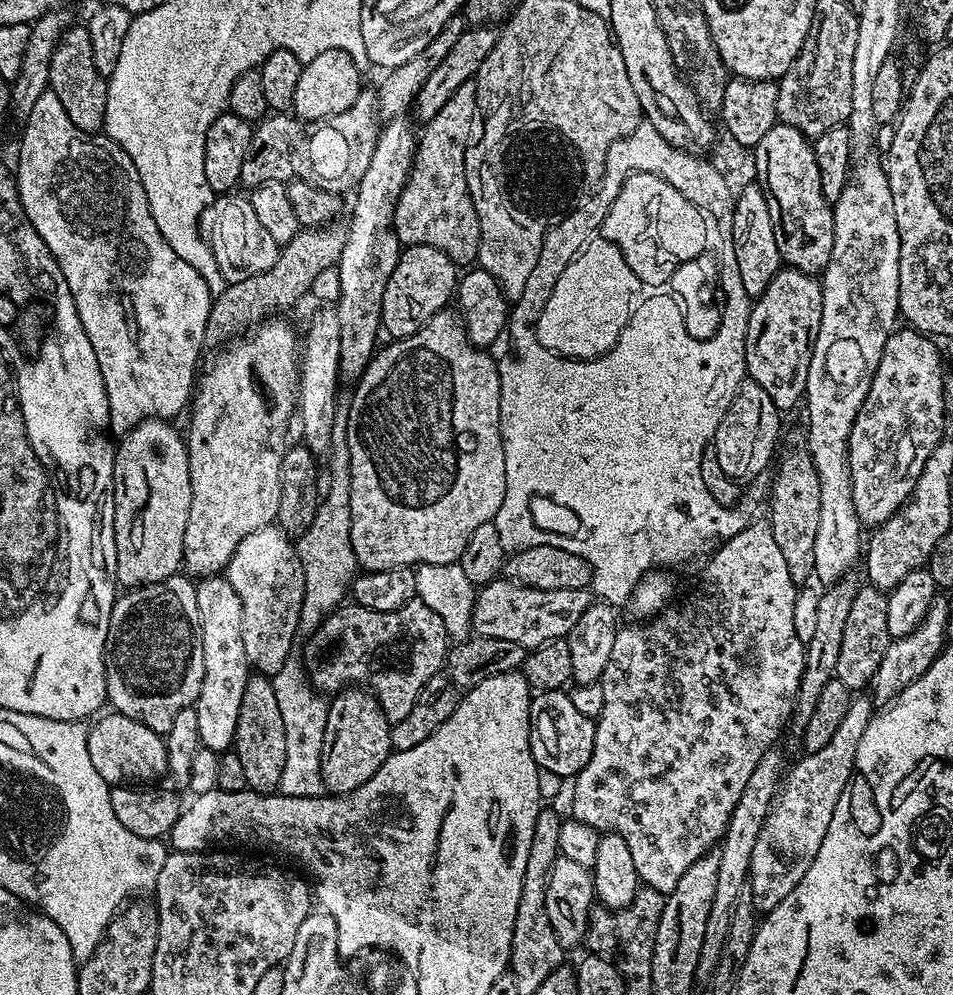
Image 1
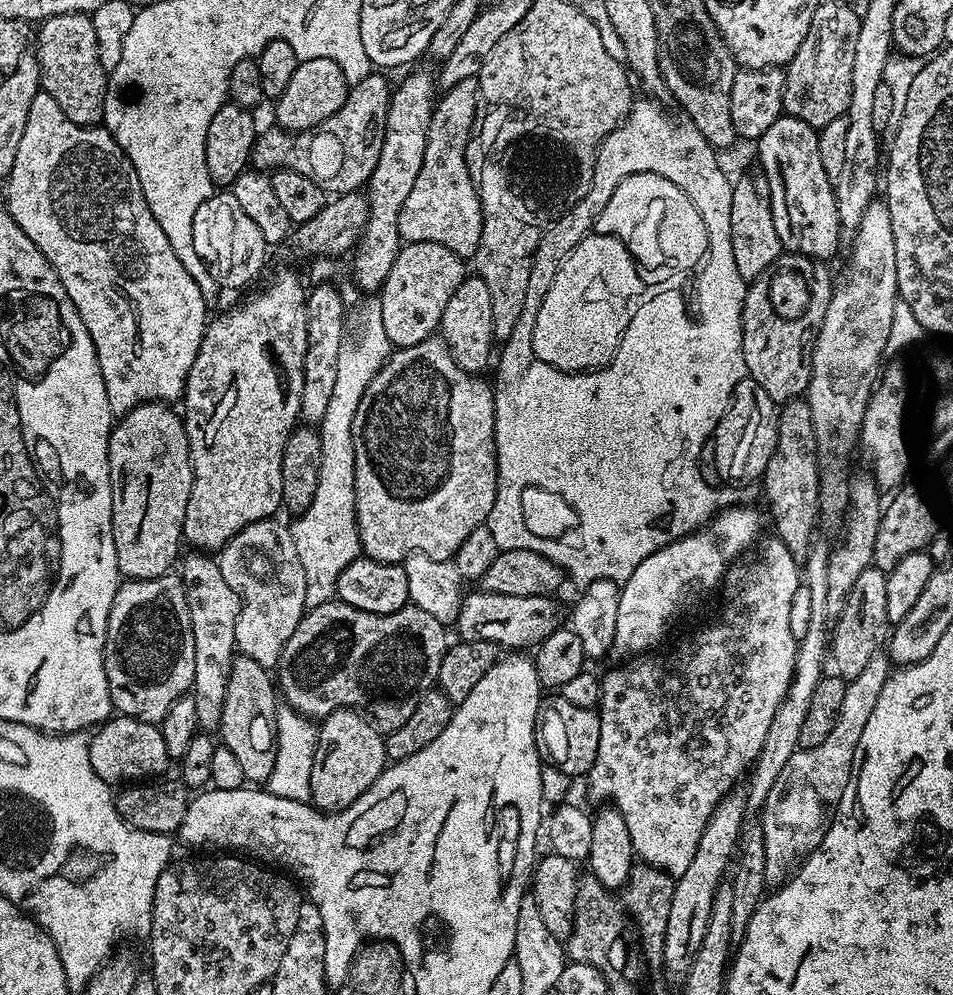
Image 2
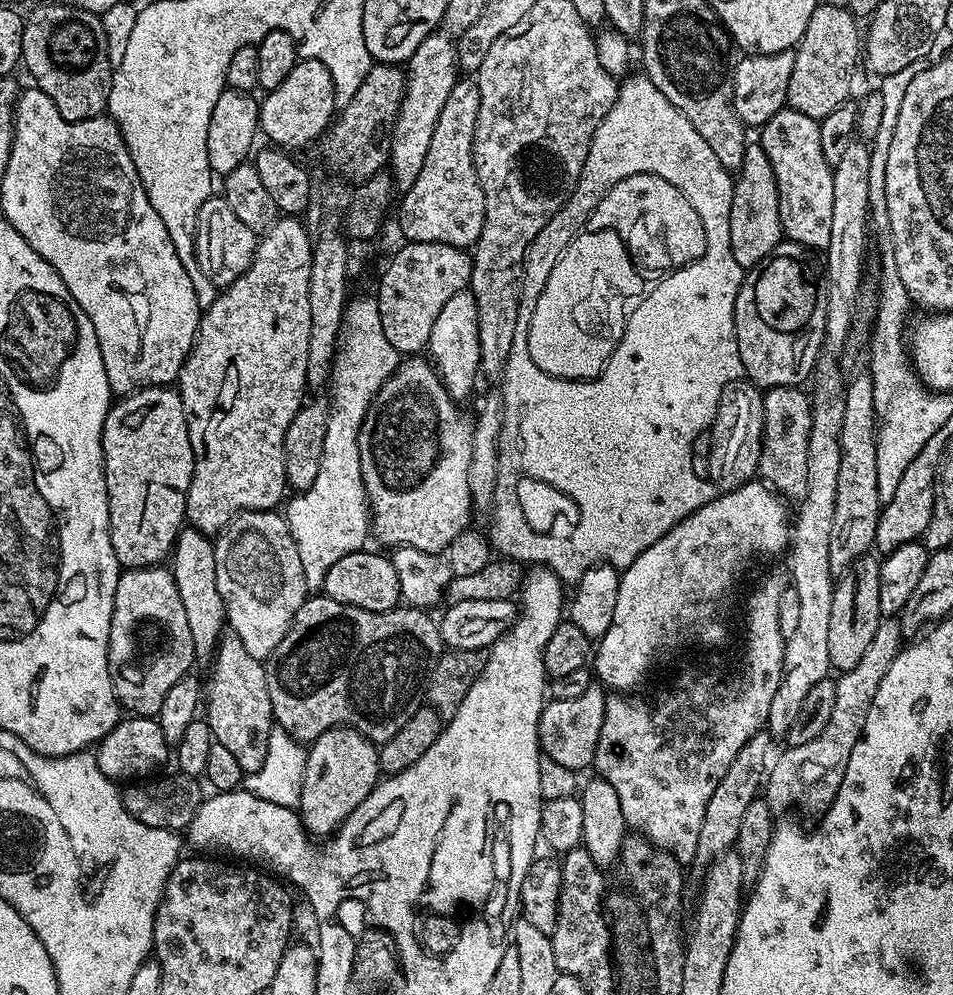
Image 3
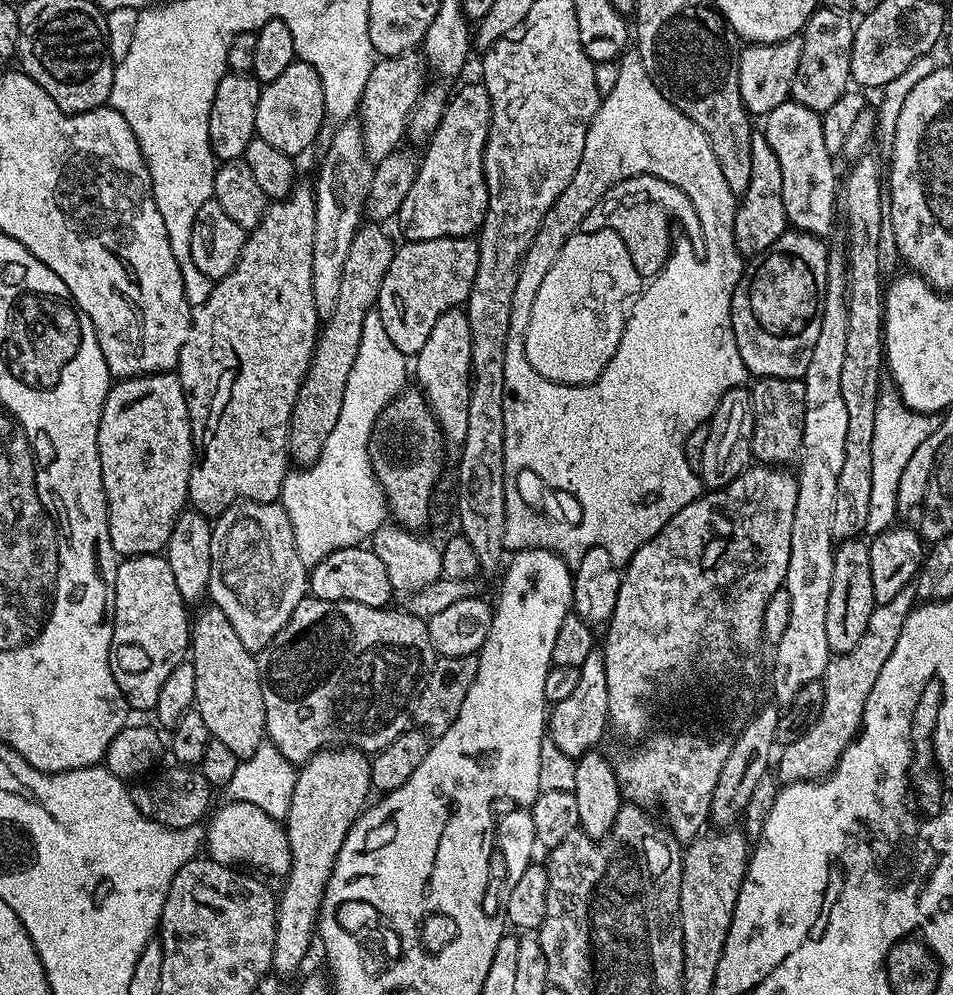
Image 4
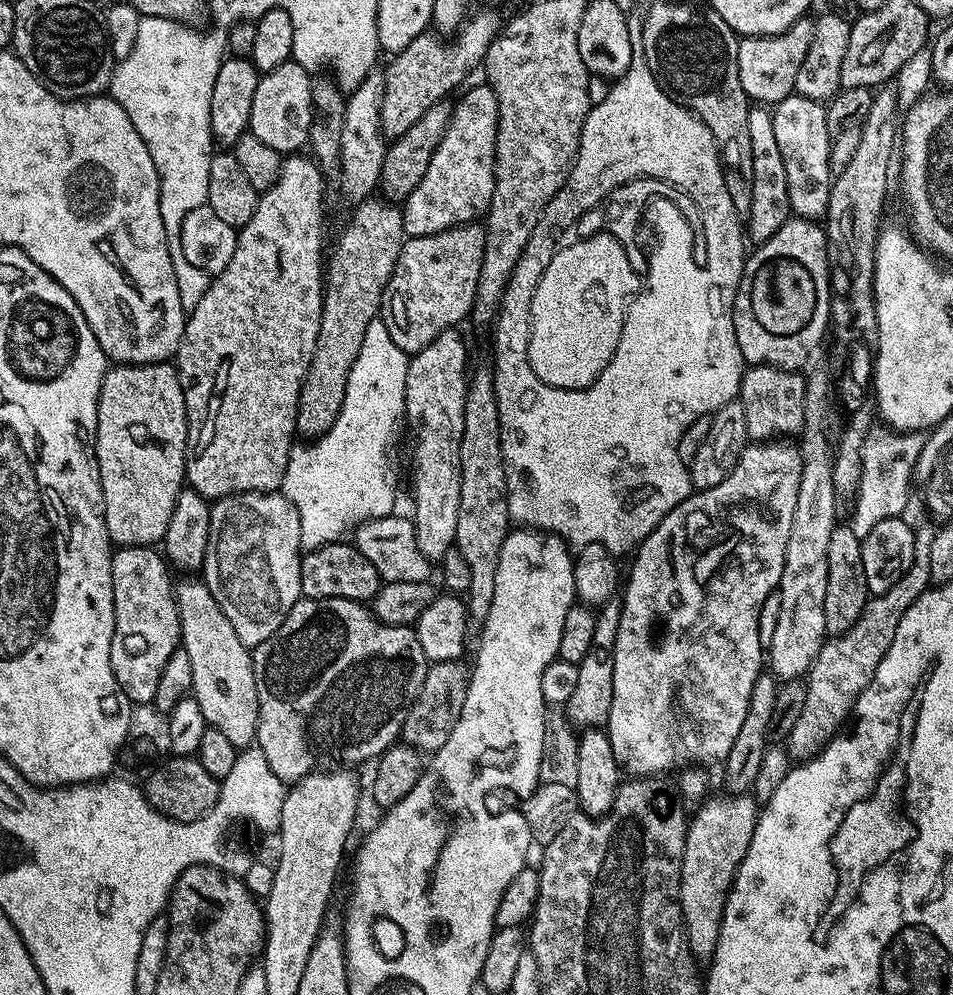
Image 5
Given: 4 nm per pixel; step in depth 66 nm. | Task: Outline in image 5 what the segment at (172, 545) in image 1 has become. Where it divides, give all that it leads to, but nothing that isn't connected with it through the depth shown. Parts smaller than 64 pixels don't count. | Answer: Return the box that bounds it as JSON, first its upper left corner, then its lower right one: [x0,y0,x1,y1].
[96,363,188,548]

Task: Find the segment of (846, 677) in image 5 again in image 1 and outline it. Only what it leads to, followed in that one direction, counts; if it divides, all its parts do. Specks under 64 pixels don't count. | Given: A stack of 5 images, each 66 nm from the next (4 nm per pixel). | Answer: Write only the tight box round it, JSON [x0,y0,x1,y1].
[747,695,873,913]

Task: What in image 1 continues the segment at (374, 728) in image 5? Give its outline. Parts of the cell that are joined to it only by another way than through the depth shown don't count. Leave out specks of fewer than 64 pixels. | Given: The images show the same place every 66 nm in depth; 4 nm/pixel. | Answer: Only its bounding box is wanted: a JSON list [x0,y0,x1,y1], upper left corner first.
[302,598,450,725]

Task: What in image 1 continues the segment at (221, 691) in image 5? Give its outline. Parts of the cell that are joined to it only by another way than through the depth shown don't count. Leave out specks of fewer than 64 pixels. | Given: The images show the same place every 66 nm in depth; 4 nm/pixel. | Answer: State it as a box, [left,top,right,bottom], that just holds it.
[234,676,286,794]

